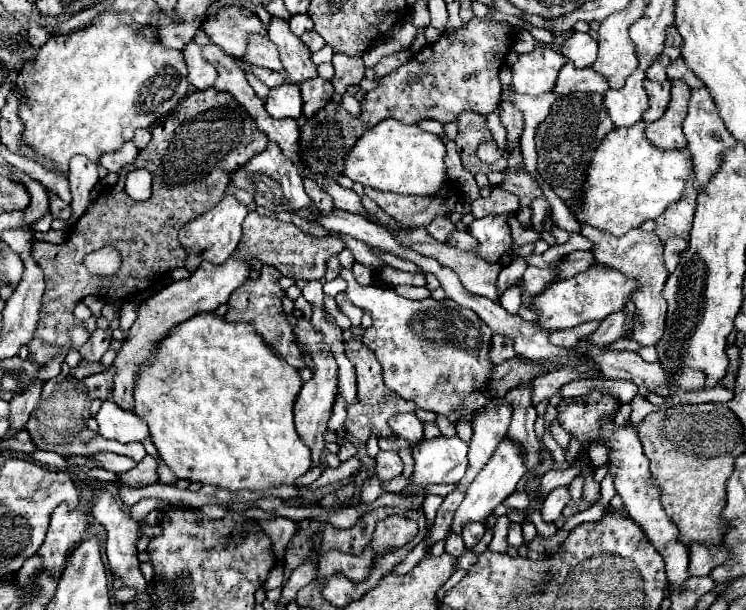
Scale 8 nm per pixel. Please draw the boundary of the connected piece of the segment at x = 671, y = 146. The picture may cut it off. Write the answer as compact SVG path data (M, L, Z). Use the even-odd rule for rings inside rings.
M672 82L672 98L666 114L646 124L646 138L652 146L660 150L680 150L686 146L686 138L682 132L682 122L688 114L690 88L684 82Z

